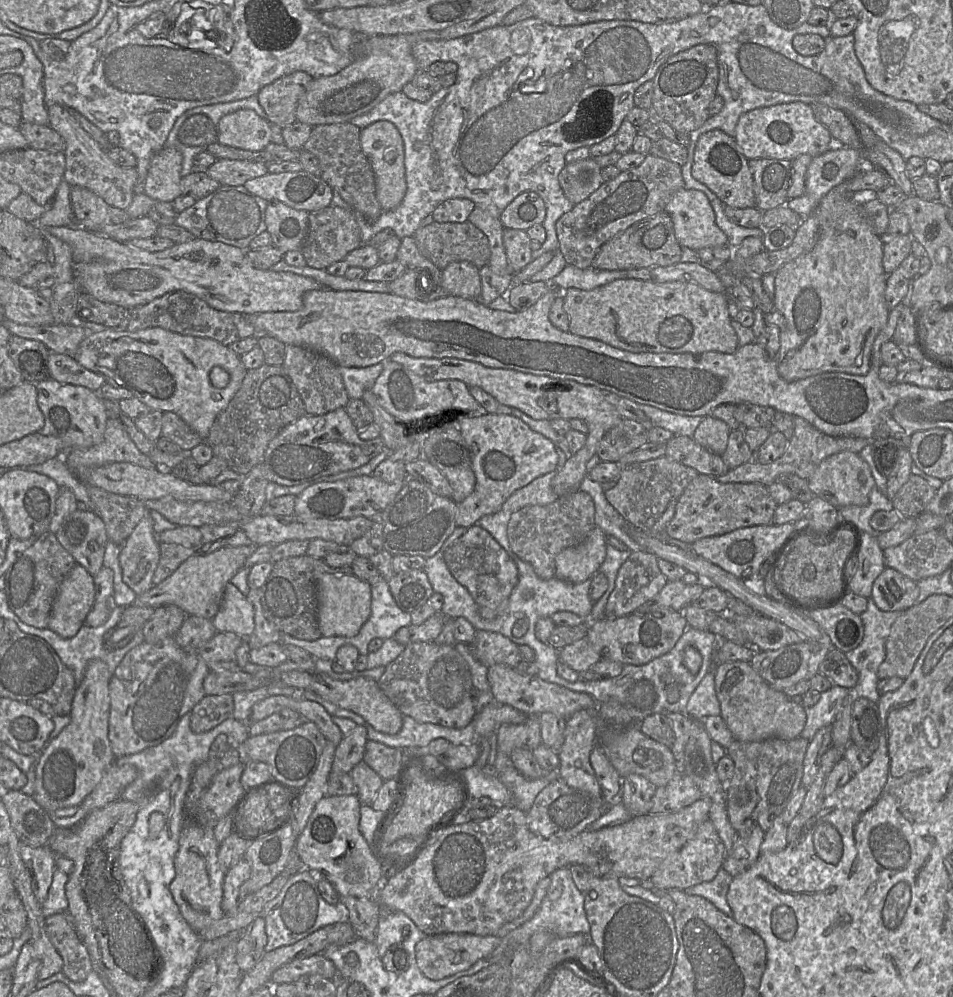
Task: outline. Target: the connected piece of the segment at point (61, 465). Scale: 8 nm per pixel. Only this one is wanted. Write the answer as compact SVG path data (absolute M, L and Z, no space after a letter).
M55 457L24 469L45 475L54 480L60 488L71 490L77 501L87 504L90 510L90 497L86 485L71 473L63 457Z

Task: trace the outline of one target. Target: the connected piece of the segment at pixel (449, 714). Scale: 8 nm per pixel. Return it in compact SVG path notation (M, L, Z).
M436 642L409 644L385 667L377 684L403 715L410 716L417 722L461 729L476 716L471 697L471 672L456 646Z

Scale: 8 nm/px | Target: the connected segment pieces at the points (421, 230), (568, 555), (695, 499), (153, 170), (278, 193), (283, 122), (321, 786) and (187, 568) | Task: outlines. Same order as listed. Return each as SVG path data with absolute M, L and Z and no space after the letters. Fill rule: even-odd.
M433 221L428 226L420 226L413 237L419 252L441 271L452 262L470 262L478 269L489 265L491 257L489 240L470 221L462 223L437 223Z
M594 527L584 542L561 551L555 558L555 577L581 583L599 571L606 557L607 536Z
M698 473L678 498L675 514L665 528L671 538L692 544L698 539L718 536L739 528L772 524L778 505L767 487L760 483L721 483Z
M164 147L151 159L144 192L152 199L173 202L183 195L181 170L183 155L177 149Z
M305 170L268 173L248 180L244 186L267 202L280 201L309 213L330 206L333 198L332 188L322 178Z
M296 71L263 87L257 97L268 120L281 128L295 123L297 106L313 80L308 73Z
M327 740L314 772L300 790L291 820L295 837L302 833L315 806L327 795L327 781L331 772L335 749L336 746Z
M254 544L225 546L207 556L189 558L170 577L137 596L133 606L156 609L161 606L175 605L186 615L213 620L221 607L226 585L245 567L246 560L256 548Z

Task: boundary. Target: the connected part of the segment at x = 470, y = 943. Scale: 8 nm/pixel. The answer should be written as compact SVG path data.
M443 933L430 935L415 946L416 963L428 979L438 981L469 969L478 960L488 956L500 944L502 938L495 935Z

